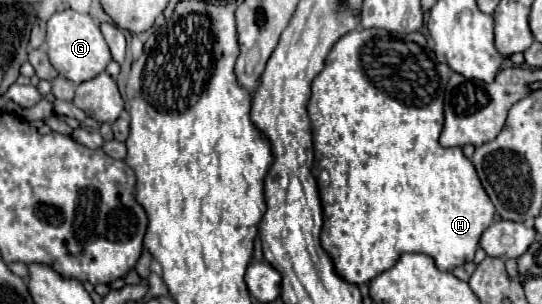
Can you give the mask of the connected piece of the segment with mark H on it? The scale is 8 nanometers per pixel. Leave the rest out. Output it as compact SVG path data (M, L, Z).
M353 30L337 40L337 44L331 48L325 60L325 68L315 76L311 84L311 98L307 102L307 114L311 120L313 146L315 146L313 176L319 186L323 216L325 216L323 230L321 230L321 246L331 256L335 272L351 284L359 286L359 284L371 282L377 274L393 268L403 252L417 252L417 254L431 256L435 260L435 266L441 272L451 272L453 268L473 260L483 230L493 222L495 208L489 196L485 194L473 164L463 156L461 148L443 148L439 144L439 134L443 128L443 92L449 80L449 74L451 74L449 66L435 60L433 50L429 48L427 38L421 32L393 34L385 30Z

